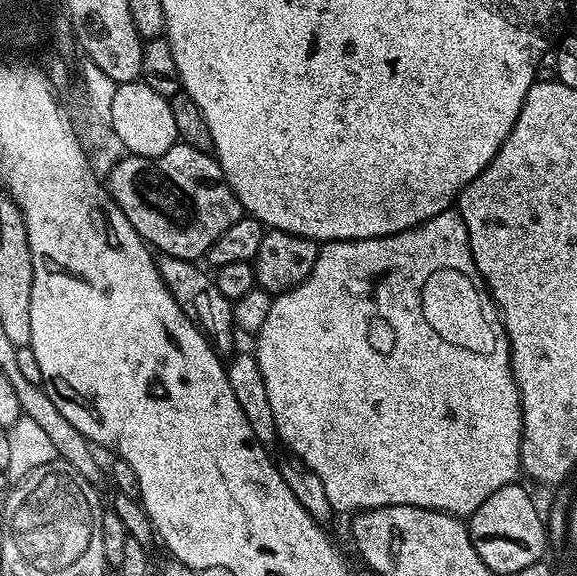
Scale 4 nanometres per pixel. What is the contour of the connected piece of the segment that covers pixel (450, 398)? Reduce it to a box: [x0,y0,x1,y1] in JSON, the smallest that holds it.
[256,207,522,519]

